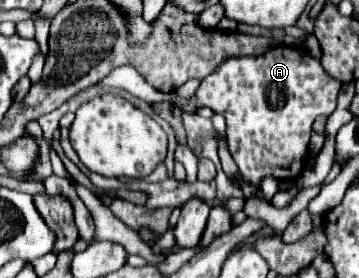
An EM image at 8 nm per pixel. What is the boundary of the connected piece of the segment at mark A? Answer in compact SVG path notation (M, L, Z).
M276 46L264 56L234 58L222 64L208 80L202 80L192 98L180 98L176 92L160 92L146 80L136 76L136 70L116 68L116 72L98 82L106 88L124 88L130 94L146 102L172 102L184 112L198 112L200 108L212 108L226 118L228 148L234 162L240 168L244 180L254 186L264 176L278 180L296 180L304 170L308 156L308 140L312 122L316 116L330 116L336 110L336 100L342 84L328 76L320 60L312 58L304 48Z

